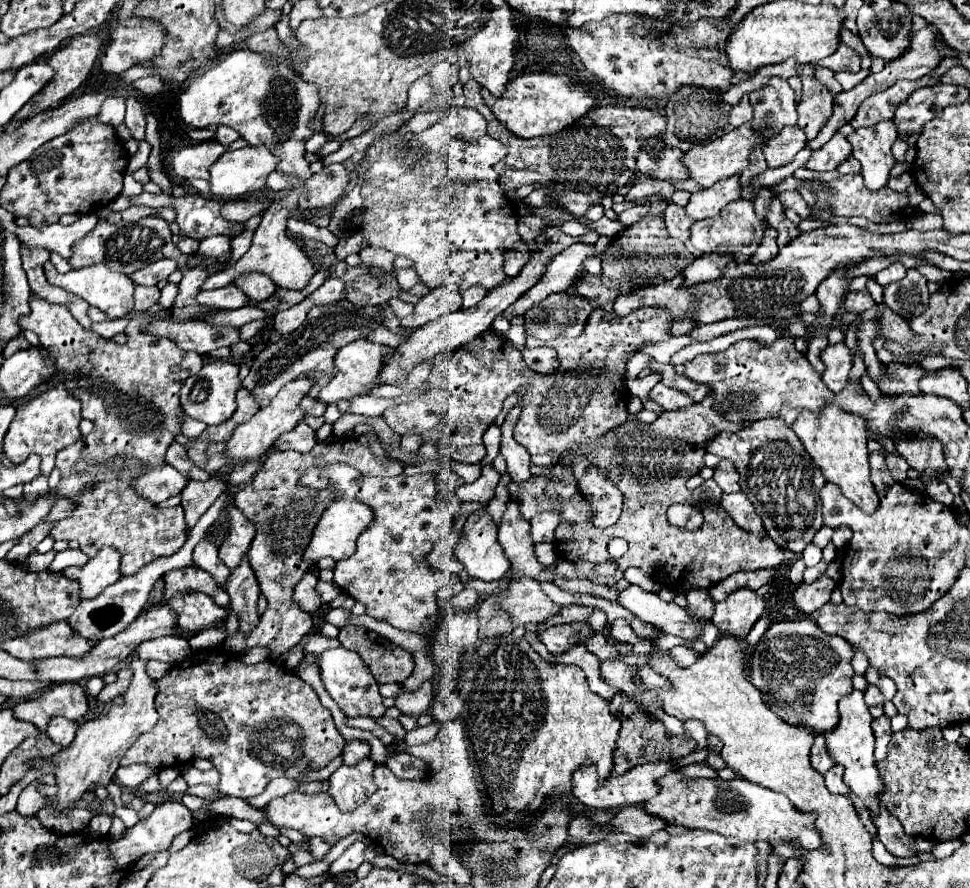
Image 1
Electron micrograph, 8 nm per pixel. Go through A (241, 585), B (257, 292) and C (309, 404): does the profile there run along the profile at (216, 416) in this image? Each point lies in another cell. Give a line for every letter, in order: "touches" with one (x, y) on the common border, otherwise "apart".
A: apart
B: apart
C: apart

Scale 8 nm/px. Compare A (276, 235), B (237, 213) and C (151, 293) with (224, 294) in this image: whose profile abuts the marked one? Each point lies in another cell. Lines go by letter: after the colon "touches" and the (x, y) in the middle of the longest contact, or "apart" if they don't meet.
A: touches (216, 288)
B: apart
C: apart

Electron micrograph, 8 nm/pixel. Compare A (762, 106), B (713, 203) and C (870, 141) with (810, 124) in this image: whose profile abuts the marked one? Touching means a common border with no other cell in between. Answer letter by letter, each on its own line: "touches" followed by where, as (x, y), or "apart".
A: touches (797, 114)
B: apart
C: apart

